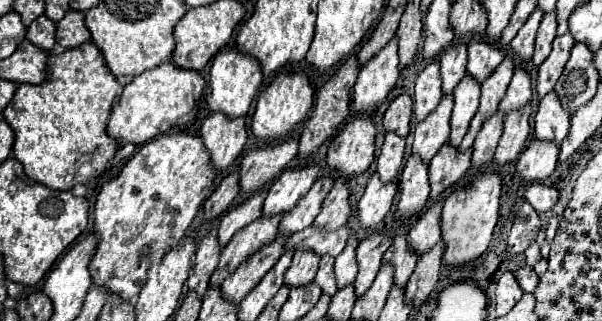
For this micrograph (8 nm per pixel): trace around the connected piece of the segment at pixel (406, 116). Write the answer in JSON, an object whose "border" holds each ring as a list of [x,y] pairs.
{"border":[[[400,94],[384,112],[384,128],[388,132],[398,134],[400,138],[408,136],[410,130],[410,114],[412,114],[412,100],[408,94]]]}

